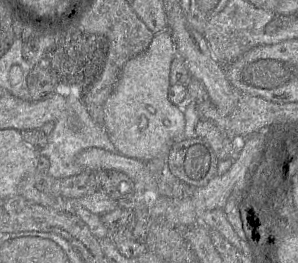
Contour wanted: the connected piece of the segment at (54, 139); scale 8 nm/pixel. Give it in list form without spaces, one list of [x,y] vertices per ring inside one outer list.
[[[58,83],[56,93],[64,96],[67,101],[67,118],[59,118],[55,122],[52,133],[47,136],[48,143],[38,155],[45,156],[50,161],[47,174],[56,180],[81,174],[84,170],[76,164],[76,156],[88,148],[101,148],[110,152],[117,152],[110,141],[104,125],[97,124],[86,109],[83,98],[80,97],[76,85]]]

